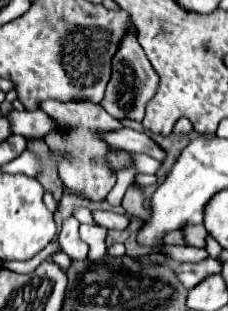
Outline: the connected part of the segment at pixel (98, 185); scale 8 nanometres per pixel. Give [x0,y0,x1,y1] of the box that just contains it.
[40,100,122,202]

